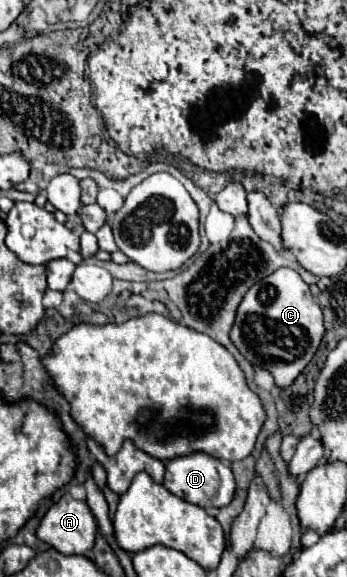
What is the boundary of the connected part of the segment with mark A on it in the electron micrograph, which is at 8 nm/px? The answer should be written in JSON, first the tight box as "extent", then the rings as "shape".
{"extent":[36,492,98,556],"shape":[[[68,492],[54,504],[50,506],[50,510],[44,514],[38,530],[36,530],[36,536],[54,546],[58,552],[62,554],[68,554],[68,556],[78,556],[78,554],[90,554],[92,546],[94,546],[94,540],[96,540],[96,532],[98,532],[98,524],[96,524],[96,518],[90,510],[90,506],[86,502],[80,502],[80,500],[74,500]]]}

